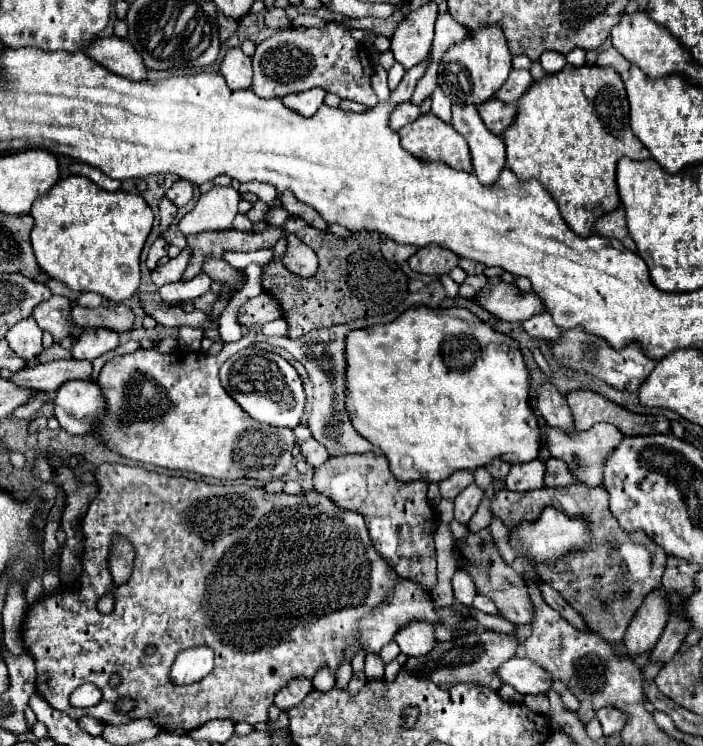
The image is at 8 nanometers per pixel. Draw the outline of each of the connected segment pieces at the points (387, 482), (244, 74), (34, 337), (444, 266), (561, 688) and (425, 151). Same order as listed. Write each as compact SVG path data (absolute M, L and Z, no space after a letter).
M369 451L361 455L337 455L329 457L323 467L313 475L315 491L333 499L341 509L363 515L373 547L403 579L421 583L427 591L437 583L437 563L433 533L437 529L435 511L427 503L427 483L409 481L401 483L389 471L385 455Z
M231 47L221 61L219 73L225 77L231 89L247 89L251 85L251 57L239 47Z
M33 317L23 319L21 323L15 323L9 331L7 331L7 343L9 347L15 351L15 355L19 355L25 361L31 361L33 357L37 357L43 347L41 347L41 329L35 323Z
M427 245L409 259L409 267L425 275L447 275L451 269L457 267L457 263L459 257L439 245Z
M555 681L555 683L553 683L553 689L557 691L557 695L561 697L563 705L565 705L569 711L577 711L577 709L579 709L579 701L575 699L575 695L573 695L573 693L563 685L563 683Z
M431 113L405 125L399 135L401 147L419 159L443 161L459 171L473 171L467 141L449 123L441 123Z

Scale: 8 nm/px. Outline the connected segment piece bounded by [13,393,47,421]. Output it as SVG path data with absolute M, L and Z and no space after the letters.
M37 395L37 399L33 399L33 401L29 401L29 403L25 403L25 405L21 405L15 413L13 413L13 417L17 417L17 419L33 419L33 415L41 409L41 405L45 403L45 399L47 399L47 395Z

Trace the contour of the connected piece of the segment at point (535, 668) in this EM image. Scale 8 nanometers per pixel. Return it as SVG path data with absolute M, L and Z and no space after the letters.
M513 657L505 661L495 675L499 675L503 683L511 685L515 691L523 695L545 693L547 689L551 689L551 683L553 683L547 671L543 671L539 665L531 663L529 659L521 659L521 657Z

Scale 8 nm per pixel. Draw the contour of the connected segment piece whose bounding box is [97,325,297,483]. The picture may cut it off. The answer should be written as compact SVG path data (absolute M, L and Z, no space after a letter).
M253 325L251 333L241 341L225 343L221 353L215 357L195 351L175 351L163 355L153 349L137 349L135 353L107 361L97 379L109 405L109 417L103 421L103 427L99 429L99 439L119 455L129 457L133 461L151 463L165 469L191 471L197 475L215 477L219 481L249 477L267 483L267 479L283 477L293 467L291 449L297 441L293 431L263 425L249 419L249 415L229 397L229 393L223 389L219 381L219 367L239 349L253 345L257 329L258 326Z

